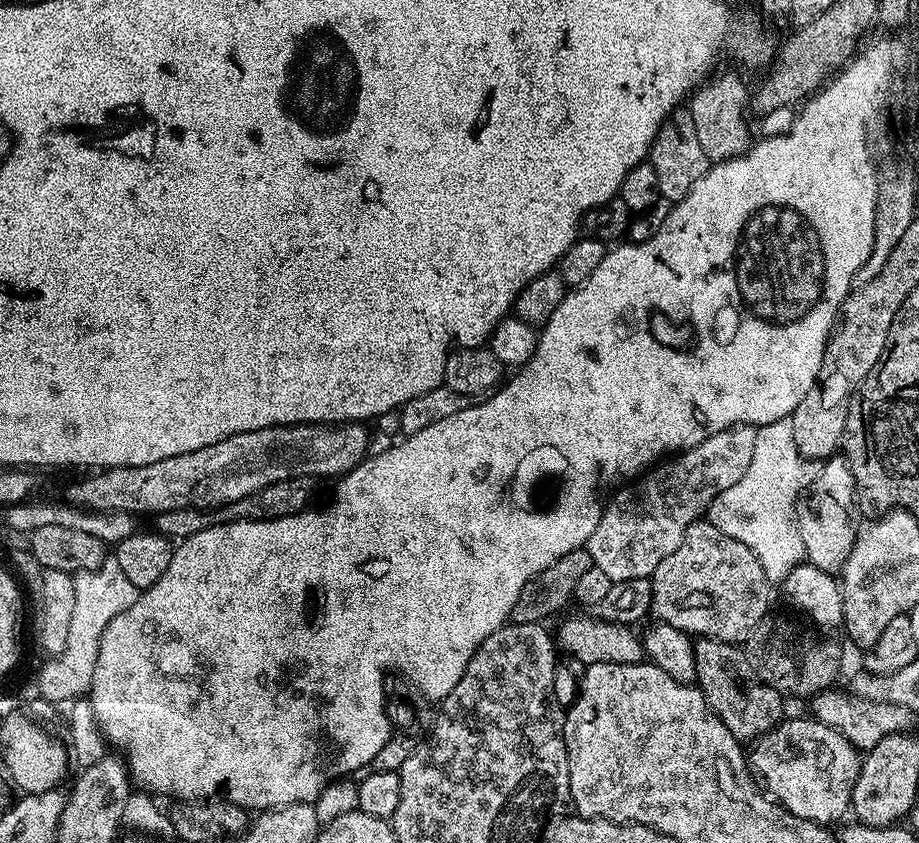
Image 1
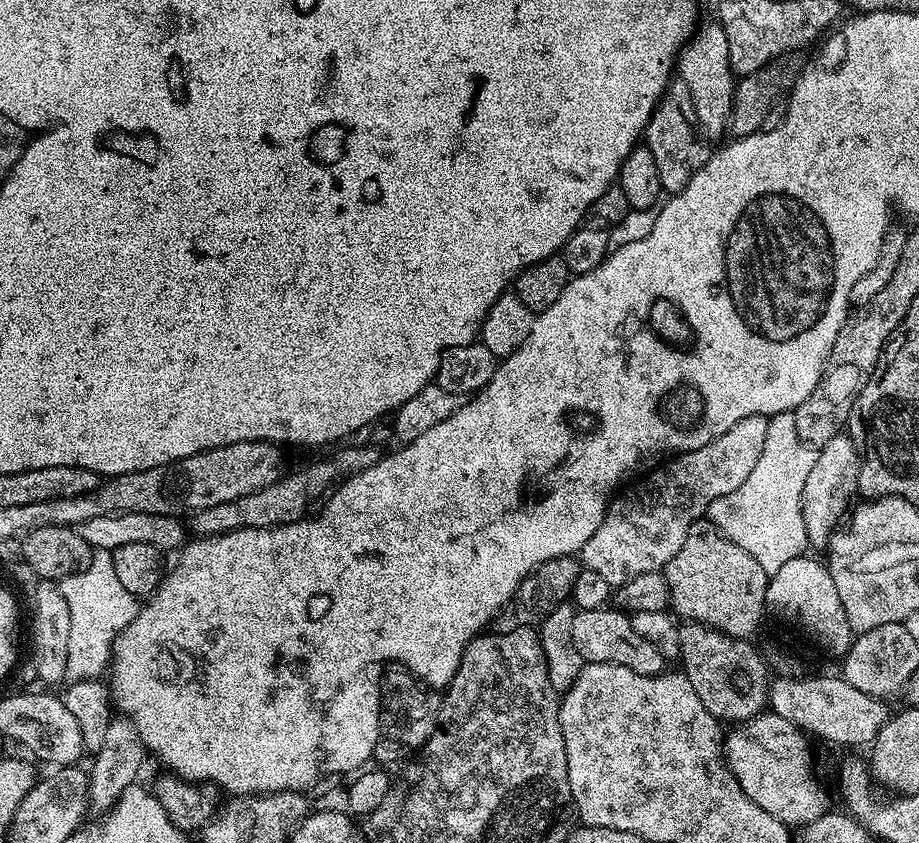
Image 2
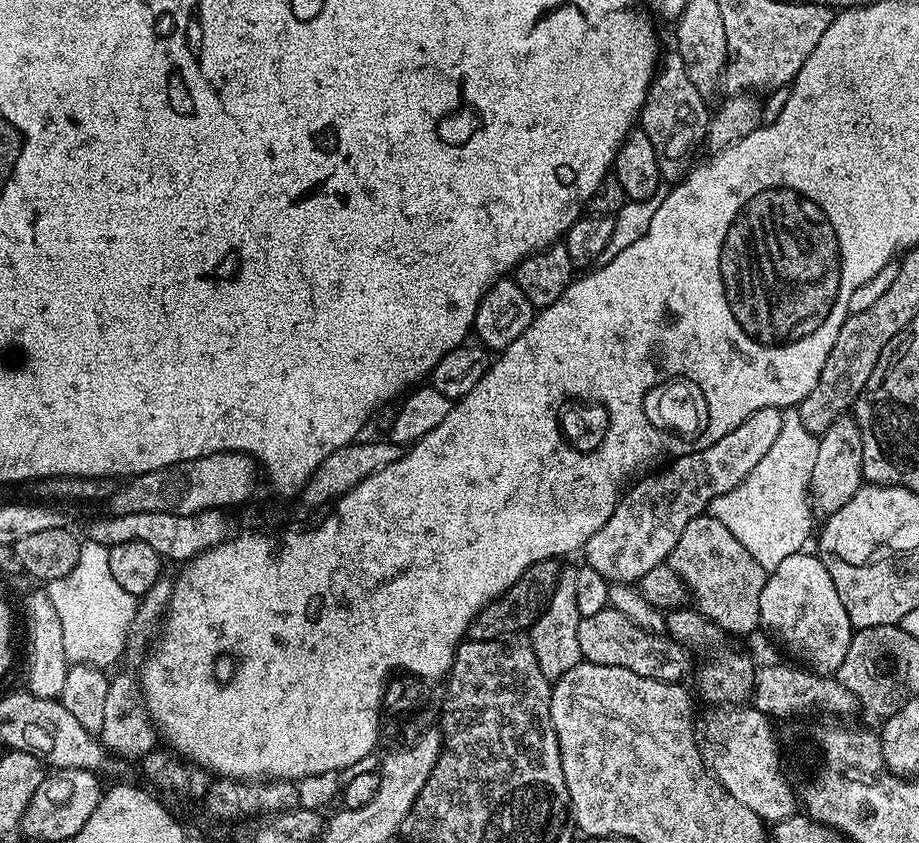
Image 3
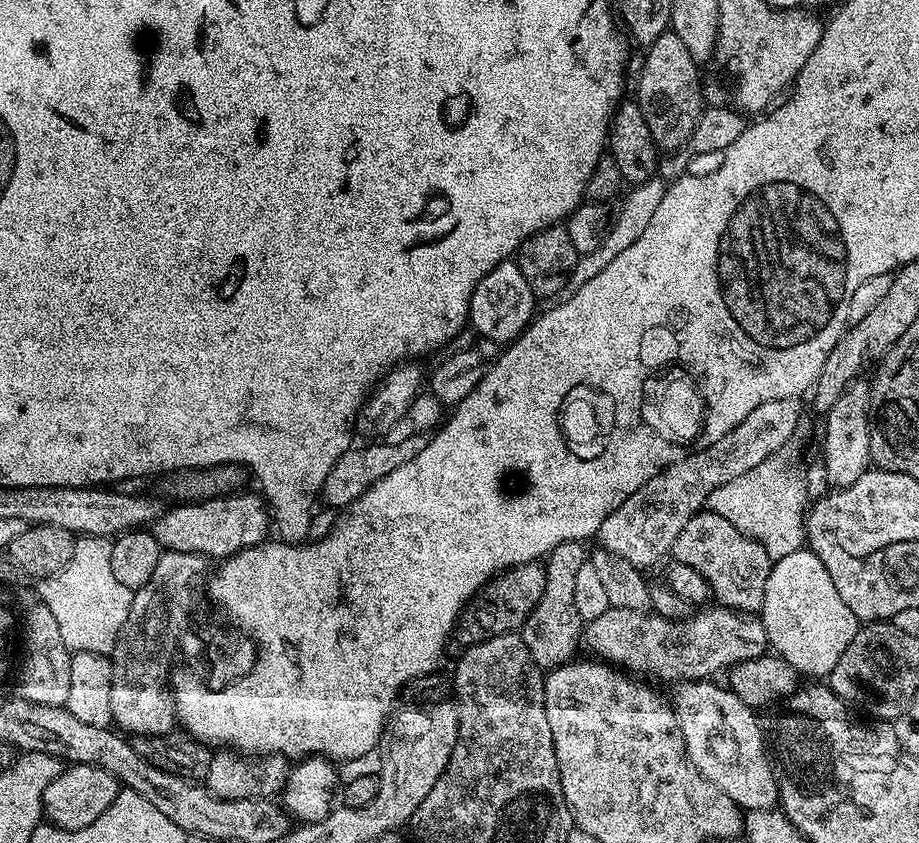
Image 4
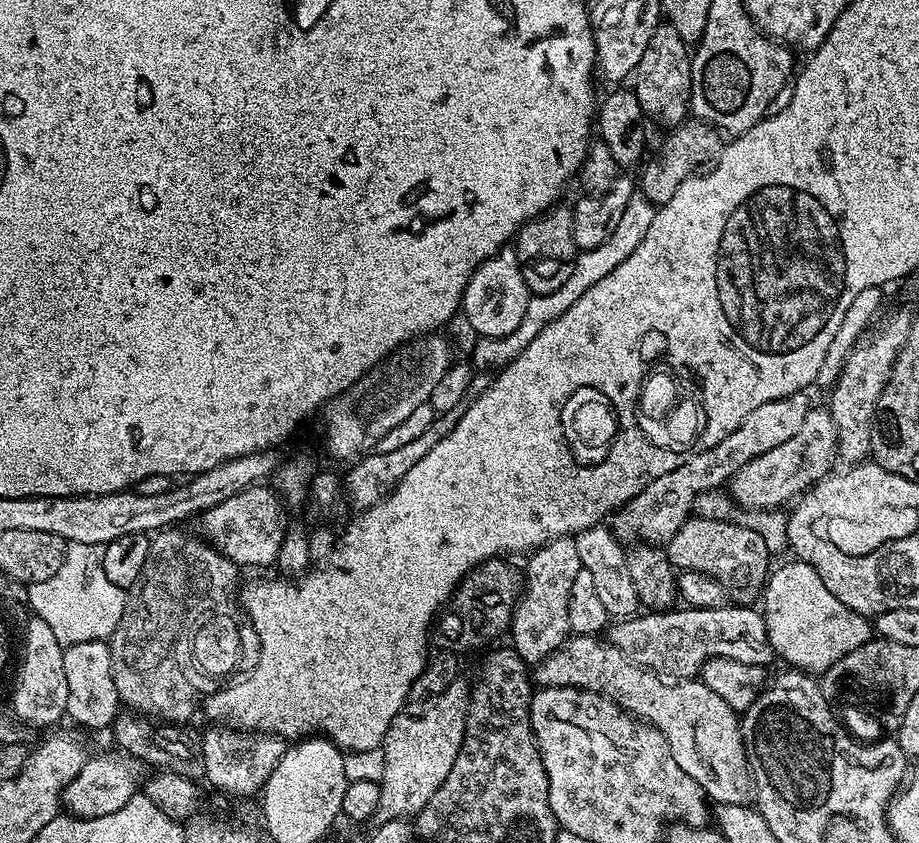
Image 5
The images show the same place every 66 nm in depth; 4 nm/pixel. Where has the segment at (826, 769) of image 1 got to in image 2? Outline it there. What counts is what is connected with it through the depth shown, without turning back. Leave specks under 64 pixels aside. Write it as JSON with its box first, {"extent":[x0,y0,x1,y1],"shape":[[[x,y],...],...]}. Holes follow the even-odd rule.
{"extent":[722,710,829,826],"shape":[[[765,710],[731,731],[722,740],[722,759],[750,802],[789,826],[809,824],[829,811],[828,796],[812,773],[812,748],[803,728]]]}

